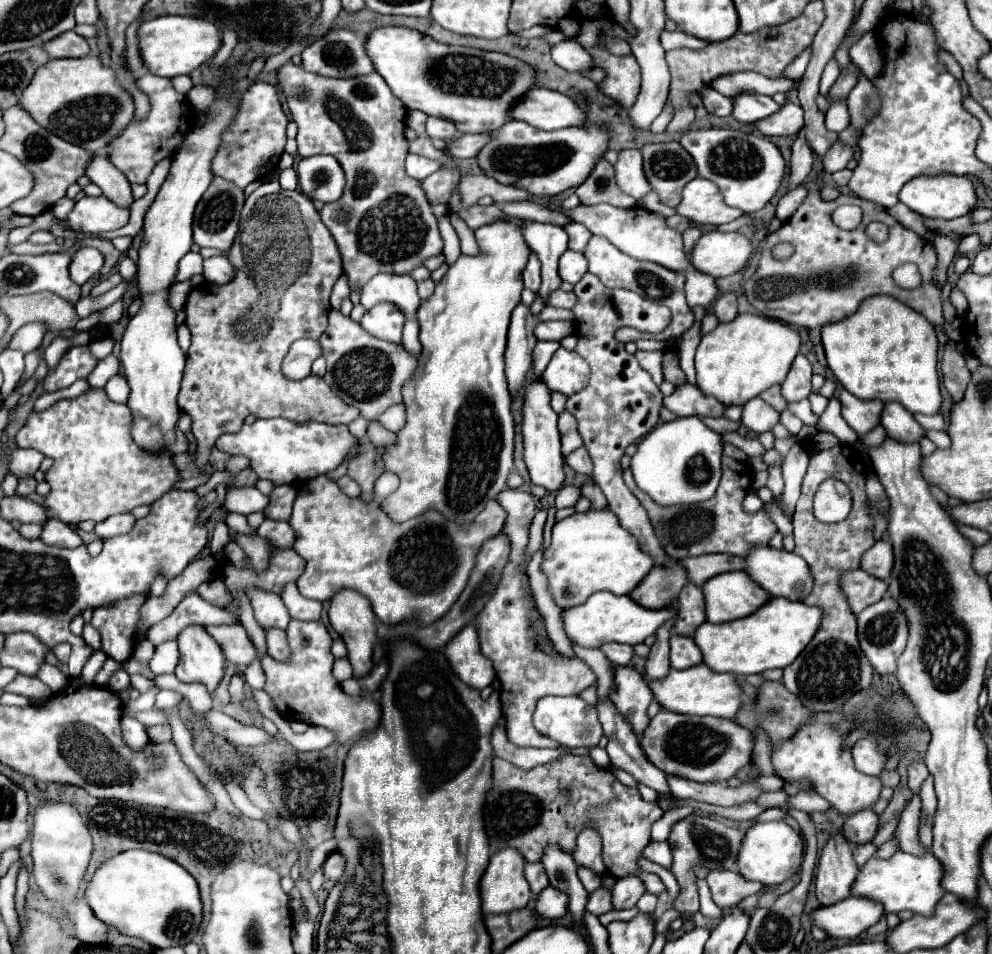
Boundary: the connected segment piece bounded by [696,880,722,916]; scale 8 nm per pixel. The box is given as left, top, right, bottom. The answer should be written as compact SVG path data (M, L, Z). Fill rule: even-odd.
M696 880L696 886L698 886L698 894L700 894L700 912L704 916L720 916L722 910L712 900L712 894L710 894L706 880Z

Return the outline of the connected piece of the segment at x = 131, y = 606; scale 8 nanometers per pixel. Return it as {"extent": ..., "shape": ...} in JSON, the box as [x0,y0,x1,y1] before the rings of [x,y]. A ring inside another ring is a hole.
{"extent":[92,596,150,662],"shape":[[[128,596],[128,600],[118,600],[116,604],[106,604],[94,610],[92,626],[102,636],[102,650],[118,660],[126,662],[132,656],[136,644],[136,630],[140,624],[140,608],[150,598],[148,596]]]}

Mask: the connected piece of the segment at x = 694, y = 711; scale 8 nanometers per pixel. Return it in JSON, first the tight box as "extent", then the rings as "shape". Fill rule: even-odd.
{"extent":[648,664,742,718],"shape":[[[698,664],[686,670],[670,670],[670,674],[664,680],[648,682],[648,686],[654,692],[654,698],[660,702],[664,710],[678,712],[678,714],[690,714],[690,716],[718,716],[718,718],[734,718],[740,710],[740,696],[742,688],[738,684],[738,678],[730,672],[718,674],[712,672],[706,664]]]}

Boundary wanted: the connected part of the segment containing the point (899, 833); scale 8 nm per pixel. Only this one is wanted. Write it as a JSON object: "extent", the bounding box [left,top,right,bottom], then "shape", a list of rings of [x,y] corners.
{"extent":[892,796,926,856],"shape":[[[914,796],[906,804],[902,818],[892,836],[898,842],[898,850],[908,850],[910,854],[916,854],[916,856],[926,852],[918,842],[918,824],[920,824],[920,796]]]}

